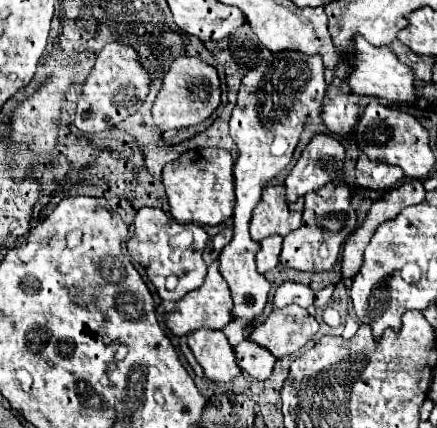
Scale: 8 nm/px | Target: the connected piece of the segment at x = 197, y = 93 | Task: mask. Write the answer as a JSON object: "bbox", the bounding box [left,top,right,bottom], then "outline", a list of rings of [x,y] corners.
{"bbox":[152,57,220,131],"outline":[[[178,57],[170,65],[162,81],[162,89],[154,101],[152,115],[162,131],[182,129],[188,125],[202,123],[216,111],[218,105],[220,105],[220,79],[216,69],[204,63],[200,57]]]}

